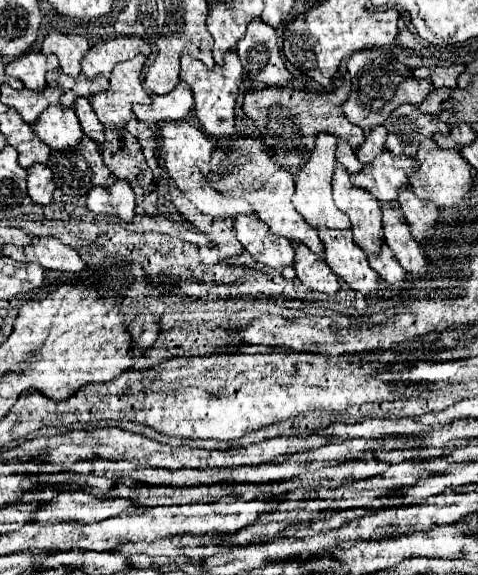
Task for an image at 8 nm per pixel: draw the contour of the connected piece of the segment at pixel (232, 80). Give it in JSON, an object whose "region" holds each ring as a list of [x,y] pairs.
{"region":[[[228,53],[224,57],[224,65],[216,65],[212,71],[206,69],[206,65],[198,59],[192,57],[182,57],[182,71],[180,71],[180,79],[186,81],[192,89],[194,95],[194,109],[196,109],[196,117],[202,125],[202,129],[214,137],[214,139],[226,139],[230,135],[234,135],[234,105],[236,105],[236,95],[238,95],[238,87],[242,83],[242,65],[236,53]]]}

